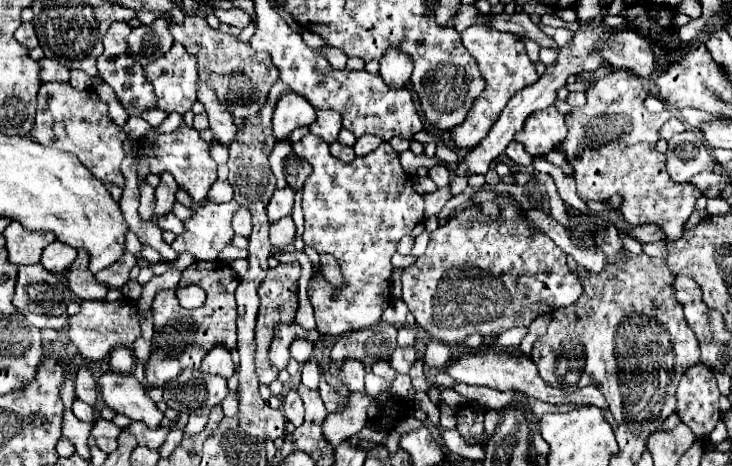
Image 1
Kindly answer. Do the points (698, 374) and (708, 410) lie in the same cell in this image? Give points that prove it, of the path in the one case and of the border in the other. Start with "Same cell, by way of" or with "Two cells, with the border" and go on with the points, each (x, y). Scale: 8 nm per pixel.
Same cell, by way of (705, 392)

